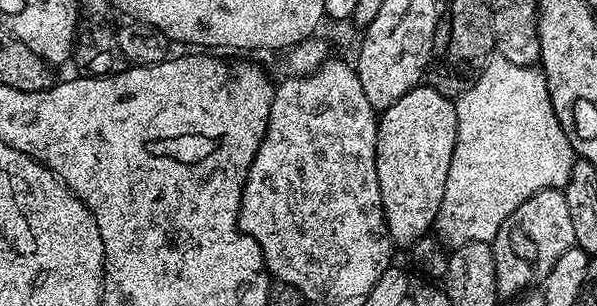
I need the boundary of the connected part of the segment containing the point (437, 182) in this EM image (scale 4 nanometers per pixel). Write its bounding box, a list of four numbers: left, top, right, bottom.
[375,86,457,246]

